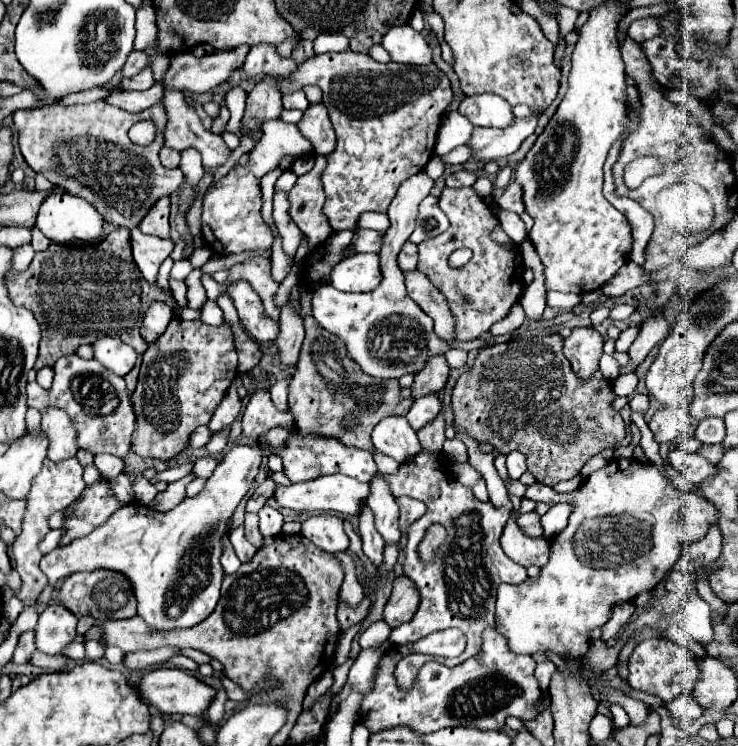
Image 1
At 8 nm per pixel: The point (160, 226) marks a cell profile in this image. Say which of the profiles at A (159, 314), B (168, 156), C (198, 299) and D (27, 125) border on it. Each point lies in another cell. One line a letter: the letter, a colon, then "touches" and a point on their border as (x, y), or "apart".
A: apart
B: apart
C: apart
D: touches (151, 208)

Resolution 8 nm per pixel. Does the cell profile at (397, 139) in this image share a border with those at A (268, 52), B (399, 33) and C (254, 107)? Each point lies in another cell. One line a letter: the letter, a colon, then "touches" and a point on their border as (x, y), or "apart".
A: touches (284, 75)
B: touches (411, 65)
C: touches (276, 86)

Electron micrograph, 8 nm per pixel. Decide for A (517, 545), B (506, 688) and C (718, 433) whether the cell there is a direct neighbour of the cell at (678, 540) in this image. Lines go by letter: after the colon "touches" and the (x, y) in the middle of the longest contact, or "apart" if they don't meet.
A: touches (549, 555)
B: touches (508, 646)
C: apart

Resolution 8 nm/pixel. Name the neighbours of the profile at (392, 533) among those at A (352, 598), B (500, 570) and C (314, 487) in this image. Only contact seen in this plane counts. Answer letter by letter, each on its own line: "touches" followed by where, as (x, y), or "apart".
A: apart
B: touches (388, 485)
C: touches (368, 491)

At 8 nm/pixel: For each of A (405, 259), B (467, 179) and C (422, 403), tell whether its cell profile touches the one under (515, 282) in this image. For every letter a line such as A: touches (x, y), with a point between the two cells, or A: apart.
A: touches (417, 257)
B: touches (458, 187)
C: apart

